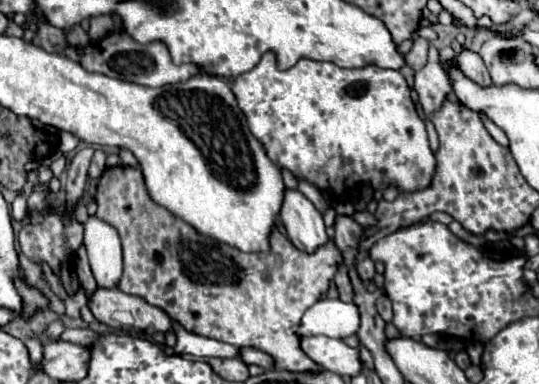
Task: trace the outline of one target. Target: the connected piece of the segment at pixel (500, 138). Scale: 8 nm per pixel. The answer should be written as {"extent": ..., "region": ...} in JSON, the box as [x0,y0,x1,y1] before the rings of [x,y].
{"extent":[479,112,509,147],"region":[[[479,112],[479,115],[490,135],[502,146],[508,147],[509,140],[506,134],[498,126],[496,126],[490,119],[488,119],[484,113]]]}

